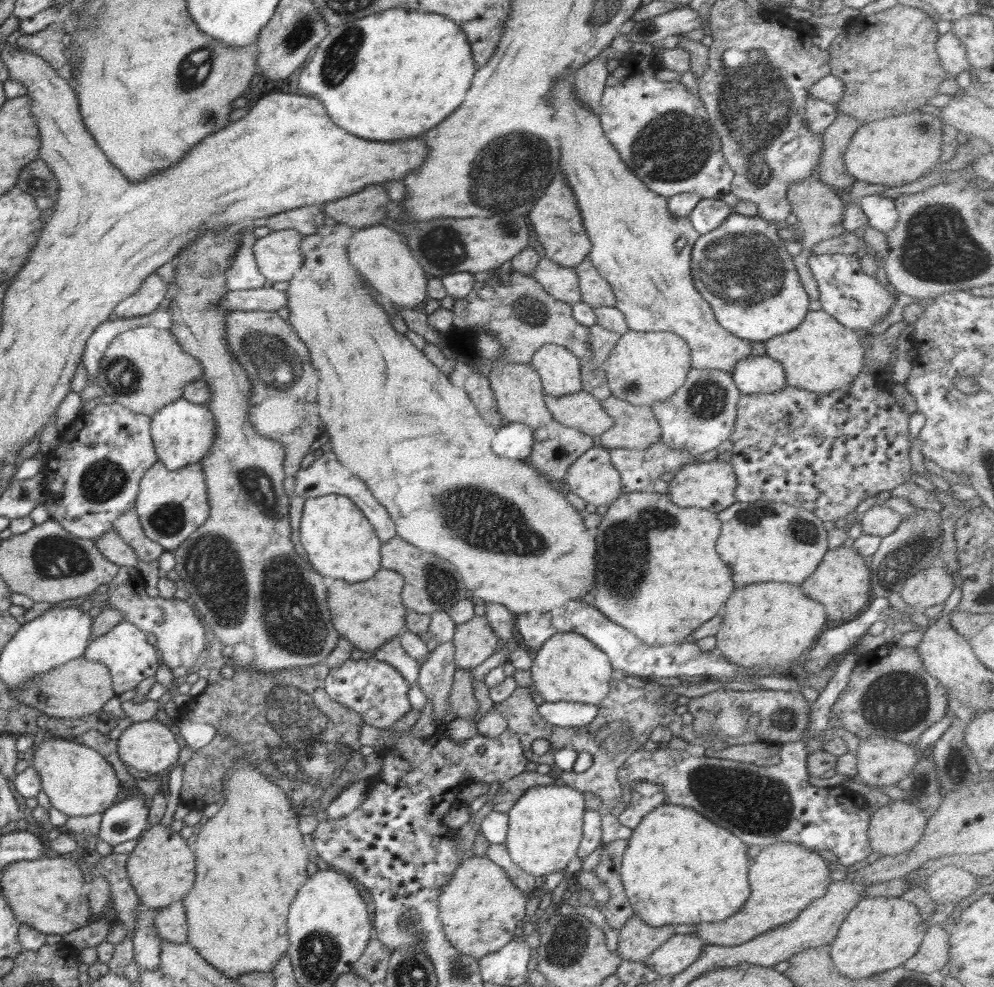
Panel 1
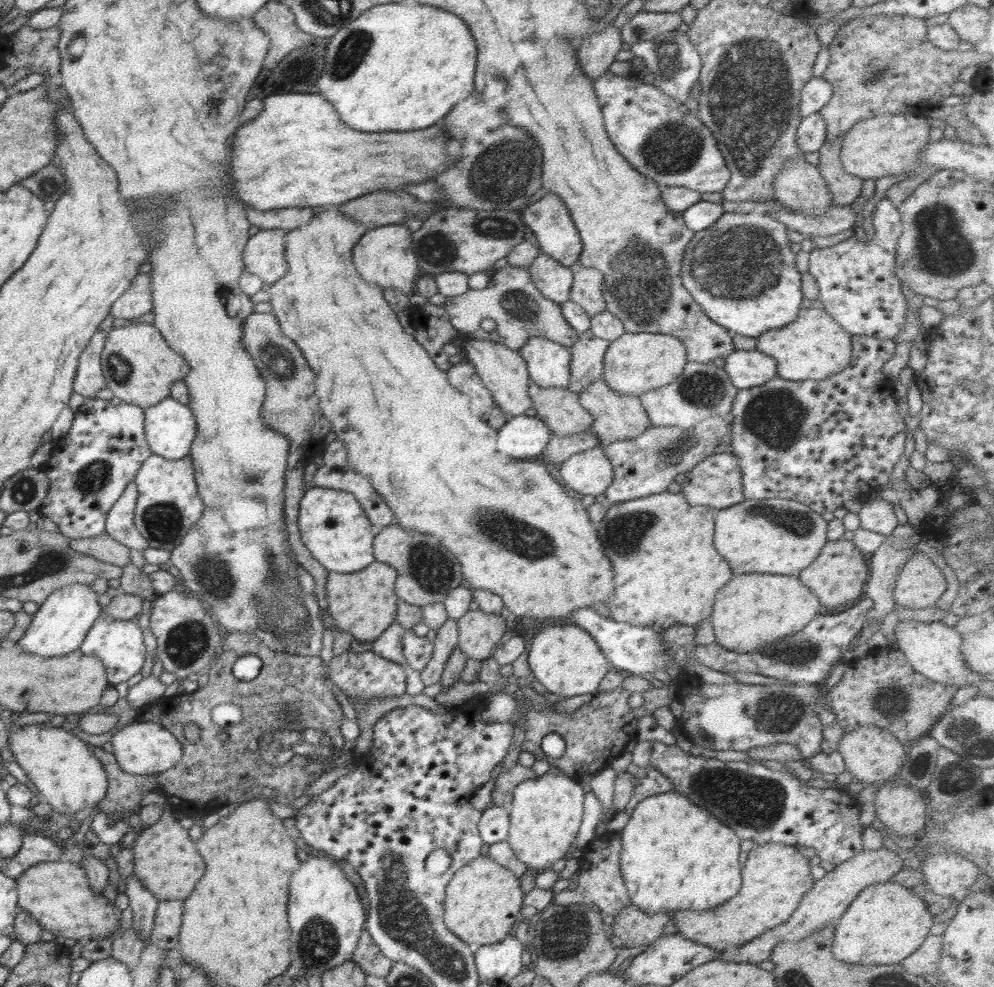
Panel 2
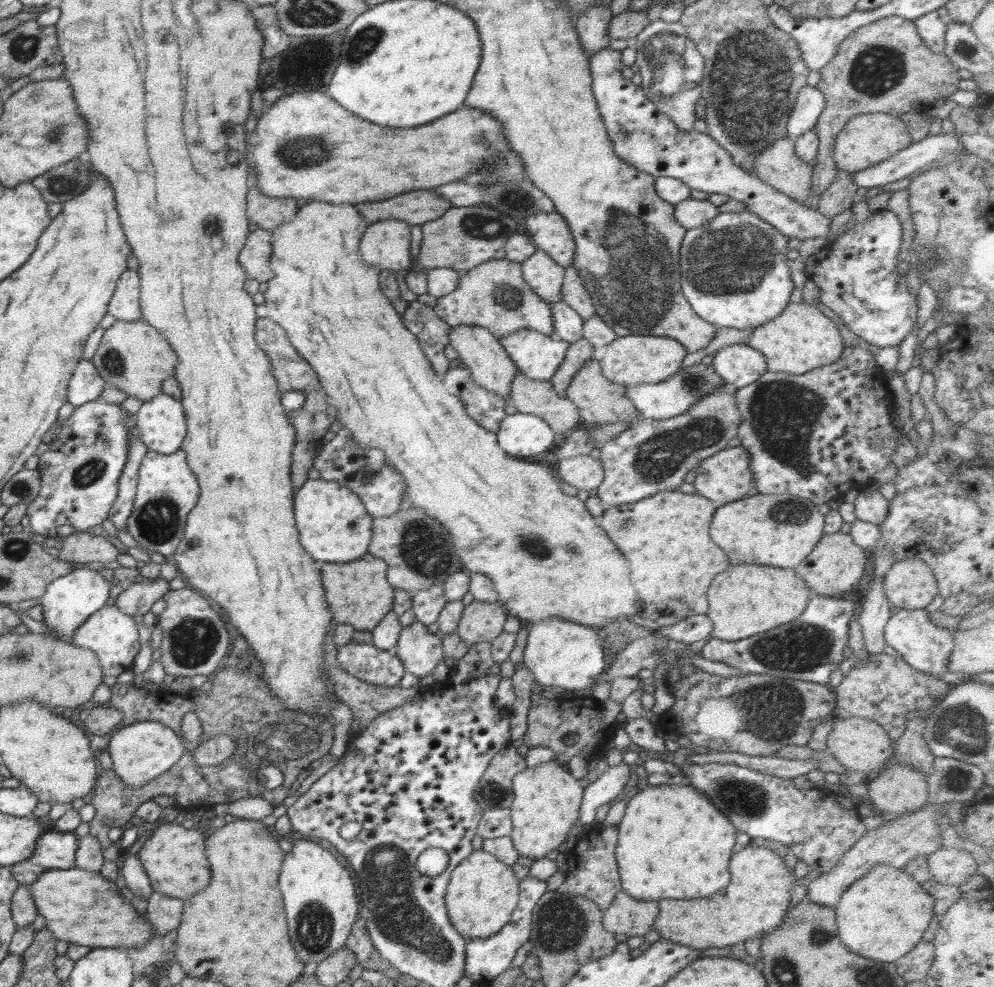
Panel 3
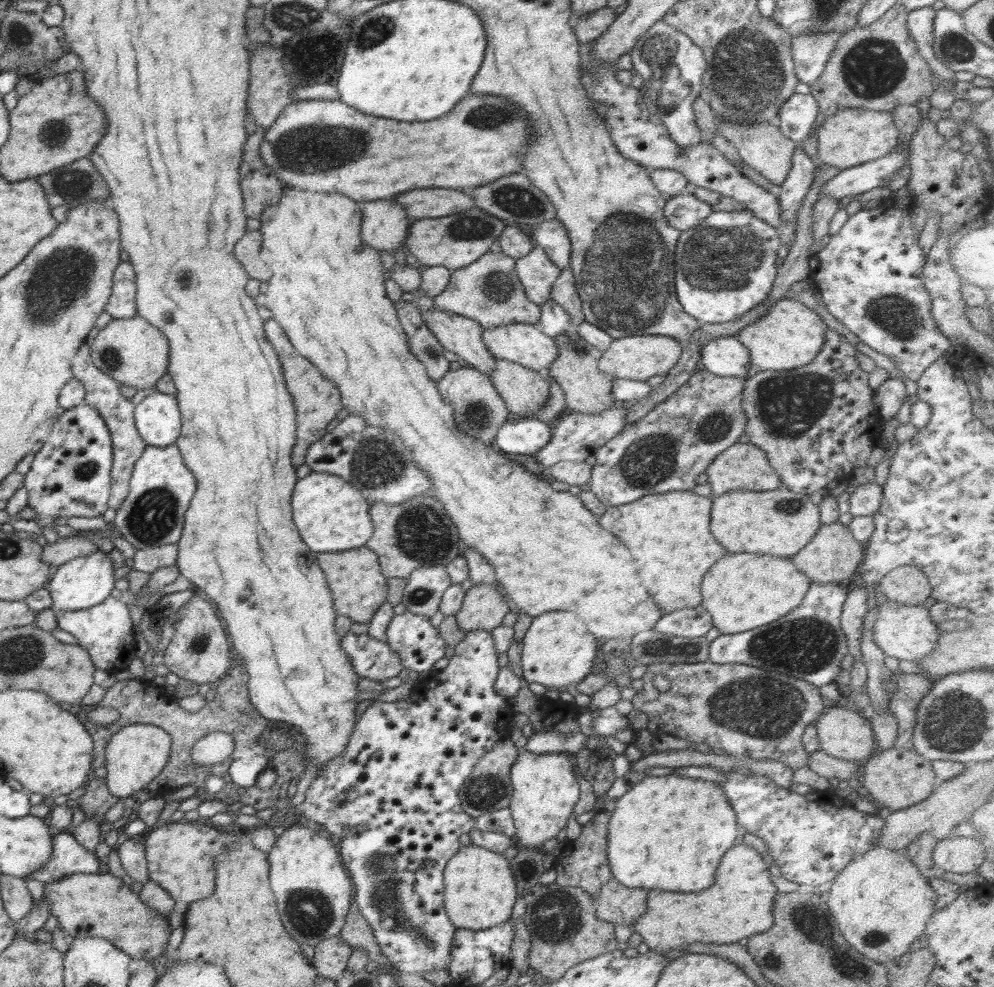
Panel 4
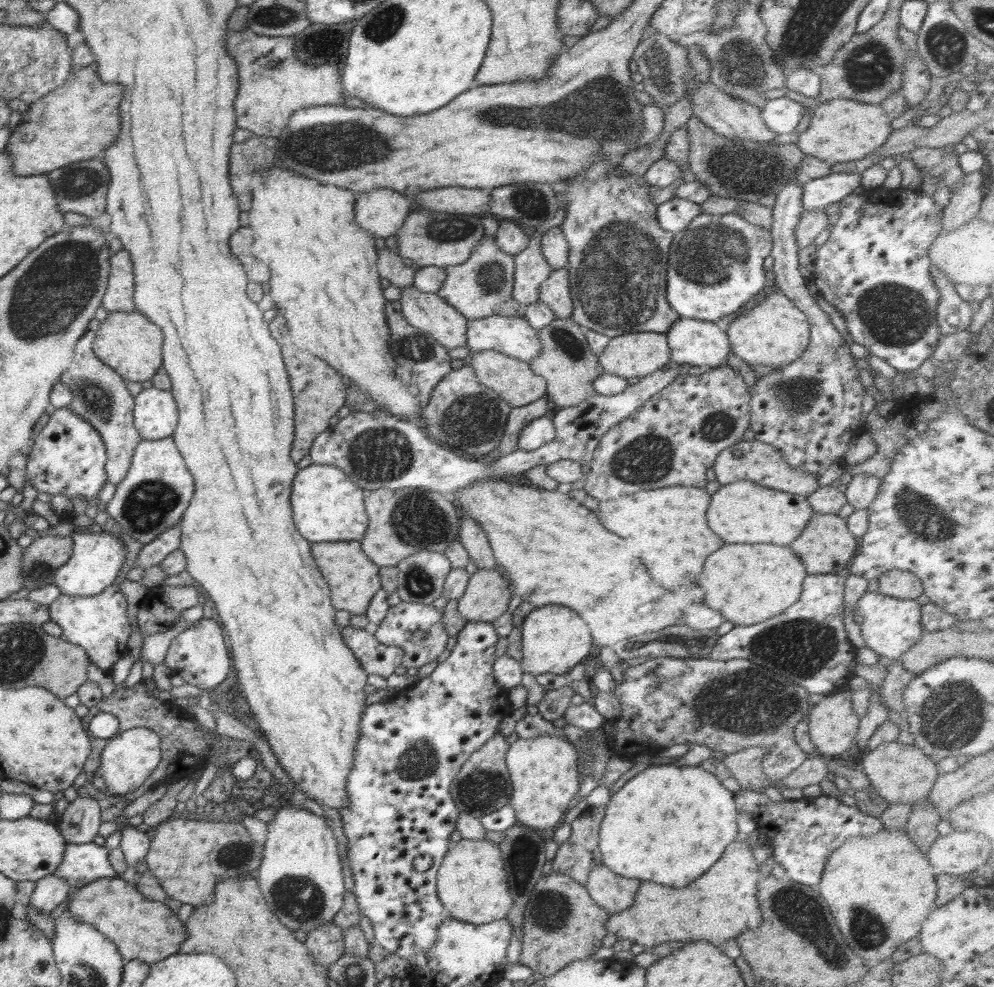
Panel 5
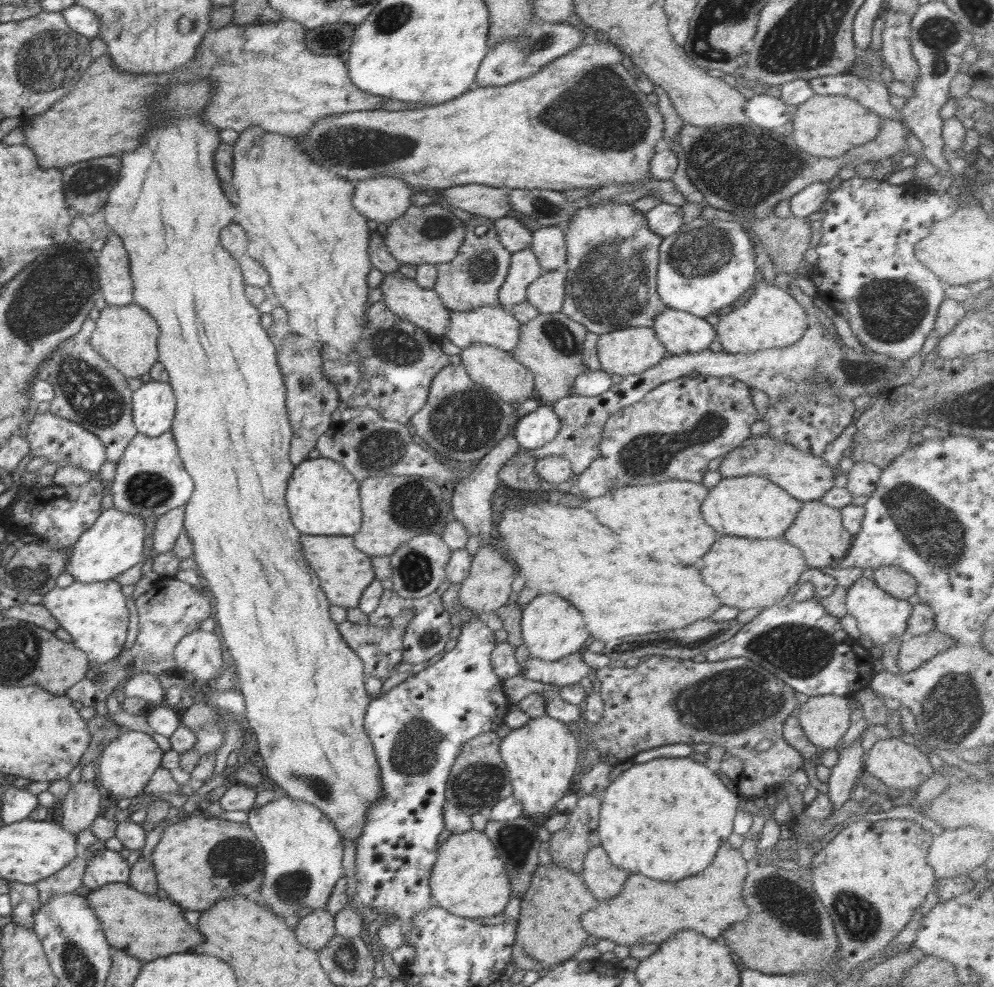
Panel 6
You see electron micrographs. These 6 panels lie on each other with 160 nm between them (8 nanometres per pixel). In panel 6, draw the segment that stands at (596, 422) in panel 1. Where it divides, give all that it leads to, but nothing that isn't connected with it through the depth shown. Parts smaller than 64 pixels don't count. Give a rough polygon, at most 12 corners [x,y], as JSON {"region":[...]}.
{"region":[[474,343],[459,354],[472,382],[501,400],[536,398],[533,373]]}

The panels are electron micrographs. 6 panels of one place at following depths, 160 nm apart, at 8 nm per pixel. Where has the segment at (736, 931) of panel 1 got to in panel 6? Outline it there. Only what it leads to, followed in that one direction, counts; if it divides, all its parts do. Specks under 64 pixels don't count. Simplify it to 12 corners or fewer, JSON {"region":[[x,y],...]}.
{"region":[[720,846],[678,882],[630,874],[582,929],[628,947],[678,930],[718,938],[750,916],[751,869]]}

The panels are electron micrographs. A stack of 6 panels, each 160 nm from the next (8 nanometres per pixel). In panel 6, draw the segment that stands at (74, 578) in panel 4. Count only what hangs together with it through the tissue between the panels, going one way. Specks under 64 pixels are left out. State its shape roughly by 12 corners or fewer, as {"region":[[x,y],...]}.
{"region":[[103,510],[74,543],[65,571],[115,580],[144,550],[138,516]]}

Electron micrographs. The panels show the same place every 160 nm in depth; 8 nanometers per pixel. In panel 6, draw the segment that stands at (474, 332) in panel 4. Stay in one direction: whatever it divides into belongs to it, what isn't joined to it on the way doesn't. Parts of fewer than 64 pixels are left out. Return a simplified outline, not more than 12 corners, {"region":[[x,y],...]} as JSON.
{"region":[[399,271],[385,273],[381,300],[440,340],[450,310],[434,289]]}

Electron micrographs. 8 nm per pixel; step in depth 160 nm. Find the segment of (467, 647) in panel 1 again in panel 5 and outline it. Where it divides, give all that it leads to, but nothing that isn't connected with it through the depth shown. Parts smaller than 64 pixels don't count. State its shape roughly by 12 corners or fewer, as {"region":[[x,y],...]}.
{"region":[[496,569],[469,575],[457,601],[468,621],[491,623],[508,609],[508,579]]}

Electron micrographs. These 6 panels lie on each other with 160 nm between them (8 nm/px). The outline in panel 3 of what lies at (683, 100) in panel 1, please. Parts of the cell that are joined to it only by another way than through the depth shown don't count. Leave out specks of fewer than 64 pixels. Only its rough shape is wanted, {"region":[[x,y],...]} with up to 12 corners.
{"region":[[621,51],[588,57],[616,156],[654,178],[726,194],[776,230],[827,237],[832,218],[680,130],[622,77]]}

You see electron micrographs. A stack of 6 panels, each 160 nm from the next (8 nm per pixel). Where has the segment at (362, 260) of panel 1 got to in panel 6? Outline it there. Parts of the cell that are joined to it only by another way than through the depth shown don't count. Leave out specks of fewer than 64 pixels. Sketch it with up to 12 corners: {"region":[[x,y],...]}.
{"region":[[396,178],[354,184],[354,208],[389,225],[410,206]]}

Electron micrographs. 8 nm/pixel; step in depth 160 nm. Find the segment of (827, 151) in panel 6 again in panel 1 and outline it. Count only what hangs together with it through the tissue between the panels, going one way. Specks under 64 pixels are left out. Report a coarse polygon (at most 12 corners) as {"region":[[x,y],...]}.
{"region":[[940,117],[862,125],[844,160],[858,181],[922,179],[942,154]]}

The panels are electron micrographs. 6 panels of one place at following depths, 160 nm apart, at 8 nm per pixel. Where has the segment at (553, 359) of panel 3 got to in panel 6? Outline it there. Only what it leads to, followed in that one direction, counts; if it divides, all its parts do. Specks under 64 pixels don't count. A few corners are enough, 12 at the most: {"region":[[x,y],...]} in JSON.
{"region":[[507,307],[450,311],[445,338],[484,343],[509,353],[521,322]]}

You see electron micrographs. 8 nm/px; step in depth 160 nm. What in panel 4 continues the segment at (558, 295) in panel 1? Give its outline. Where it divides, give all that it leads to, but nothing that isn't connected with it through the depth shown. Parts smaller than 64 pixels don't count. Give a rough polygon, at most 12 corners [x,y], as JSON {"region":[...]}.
{"region":[[534,245],[515,267],[528,300],[551,299],[561,268]]}

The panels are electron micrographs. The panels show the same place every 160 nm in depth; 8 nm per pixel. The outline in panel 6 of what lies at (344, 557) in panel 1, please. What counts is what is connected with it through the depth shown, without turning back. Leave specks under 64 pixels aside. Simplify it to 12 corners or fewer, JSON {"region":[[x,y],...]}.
{"region":[[304,459],[287,482],[298,532],[354,536],[359,483],[340,463]]}

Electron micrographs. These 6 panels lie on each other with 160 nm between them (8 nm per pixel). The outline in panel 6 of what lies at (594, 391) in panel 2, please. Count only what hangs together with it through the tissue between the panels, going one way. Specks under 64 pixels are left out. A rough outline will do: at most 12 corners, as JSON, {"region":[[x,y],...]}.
{"region":[[562,311],[521,323],[509,353],[533,373],[536,398],[572,395],[585,326]]}

